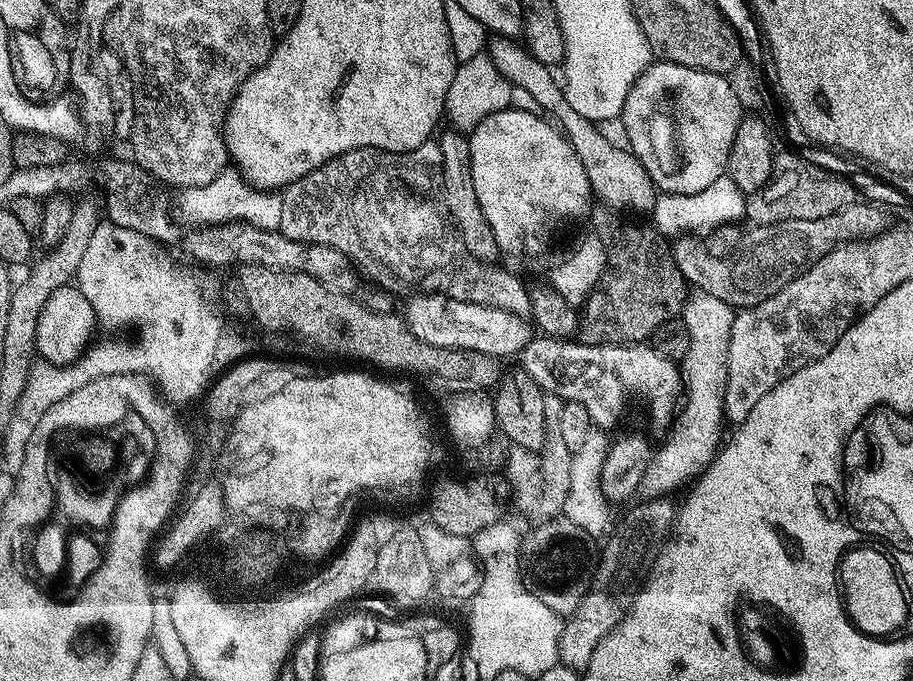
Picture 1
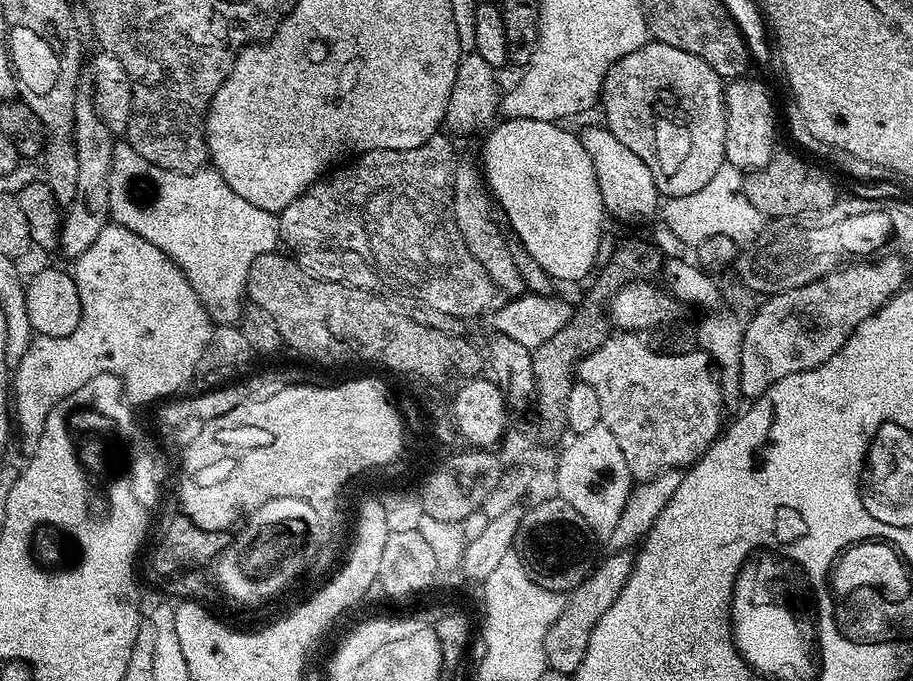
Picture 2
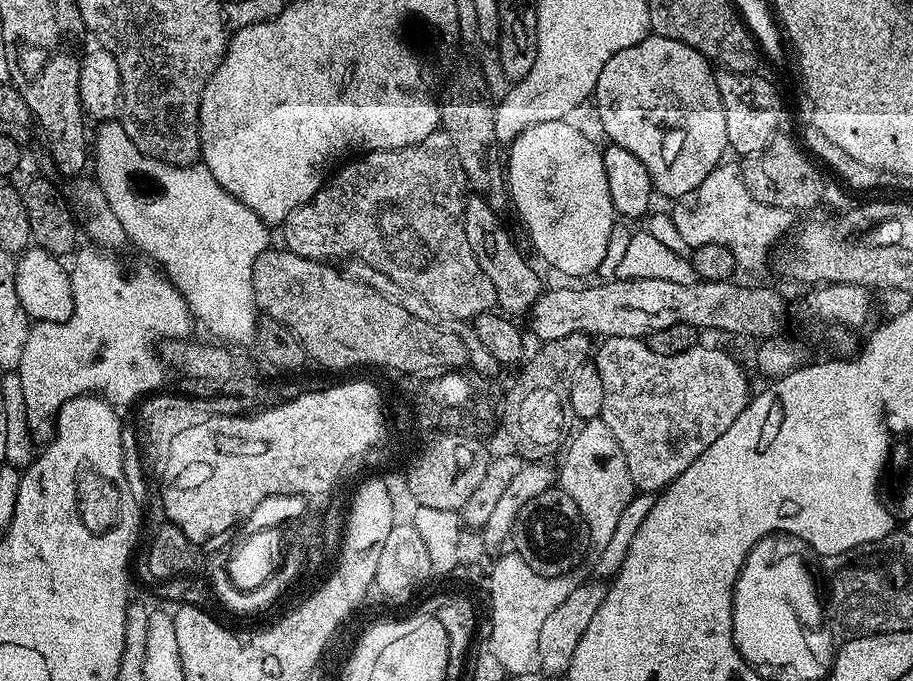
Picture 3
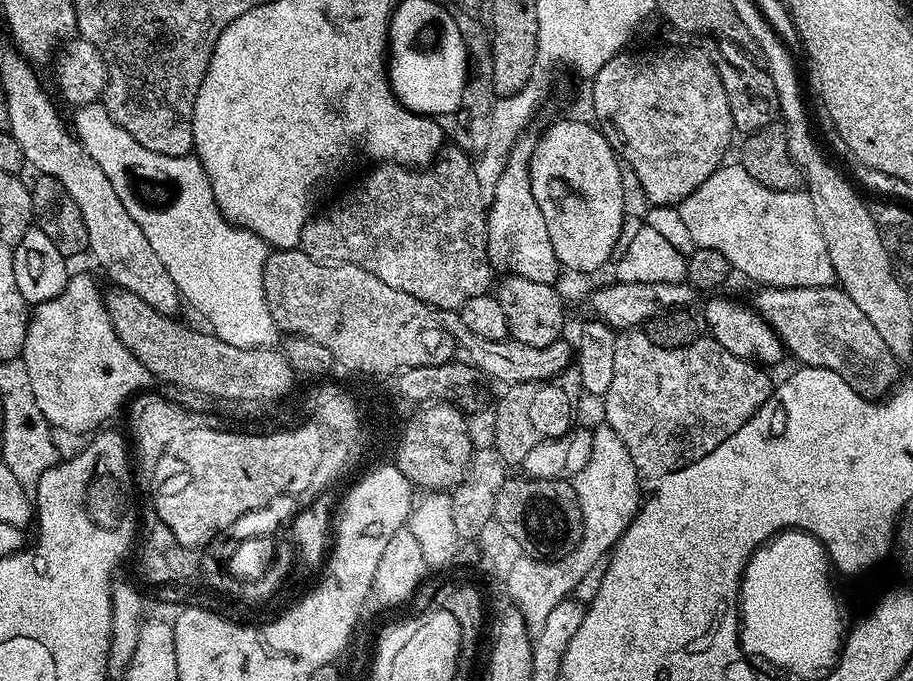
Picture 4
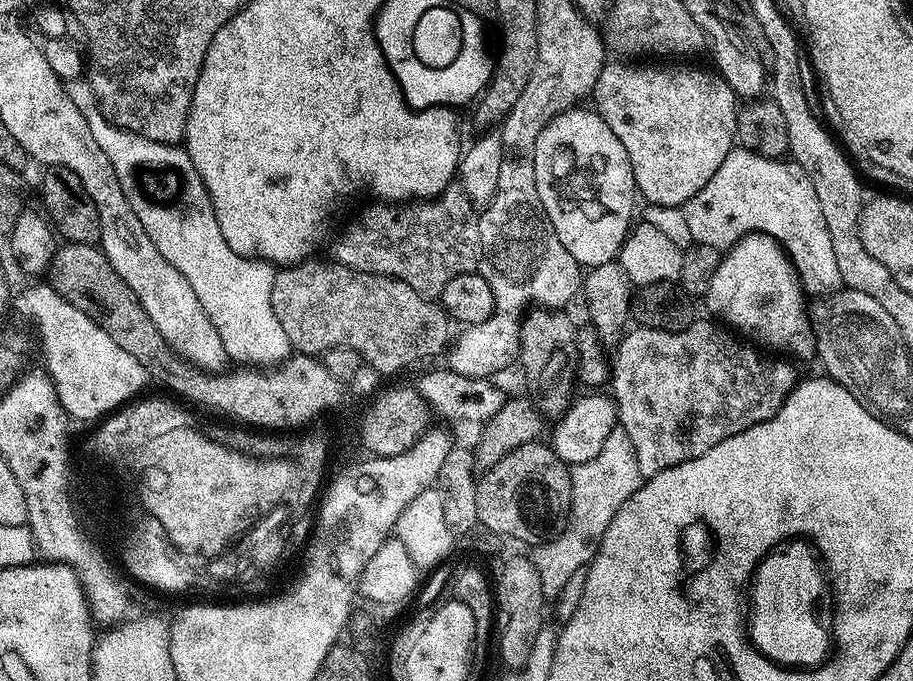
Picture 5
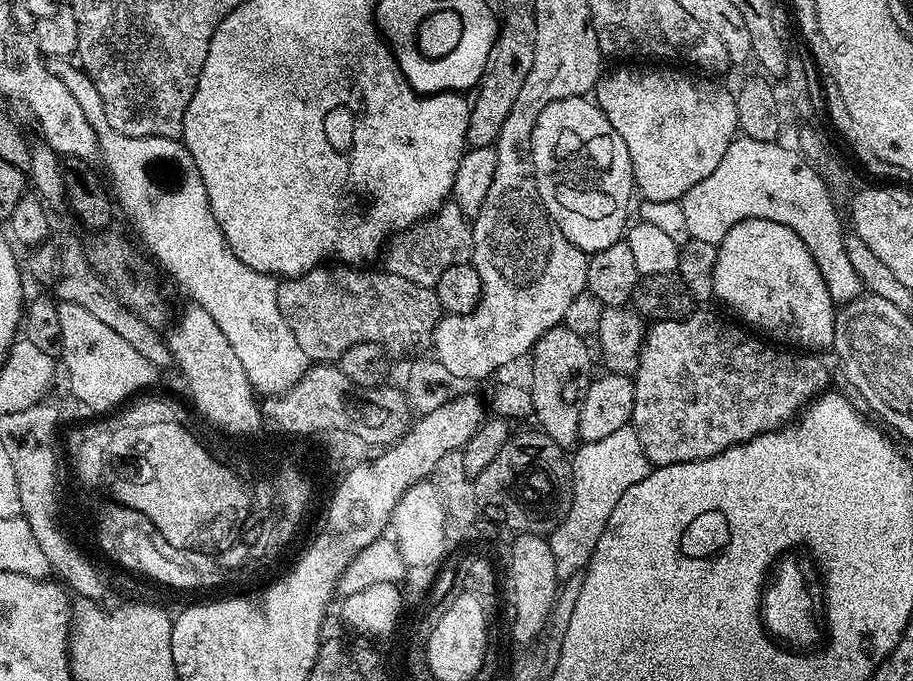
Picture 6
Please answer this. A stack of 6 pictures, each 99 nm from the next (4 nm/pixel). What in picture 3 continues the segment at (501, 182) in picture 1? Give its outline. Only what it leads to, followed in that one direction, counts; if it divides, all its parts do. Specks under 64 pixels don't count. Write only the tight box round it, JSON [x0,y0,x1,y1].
[506,120,618,276]

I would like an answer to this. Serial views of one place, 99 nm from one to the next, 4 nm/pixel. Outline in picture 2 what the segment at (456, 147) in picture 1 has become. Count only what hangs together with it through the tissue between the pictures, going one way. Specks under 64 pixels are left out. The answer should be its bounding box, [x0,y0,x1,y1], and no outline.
[452,159,526,298]

